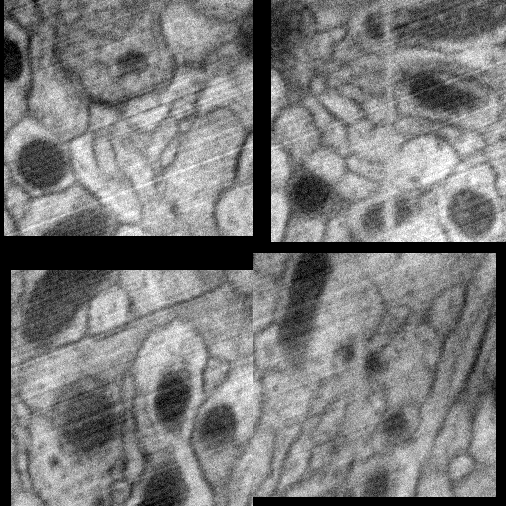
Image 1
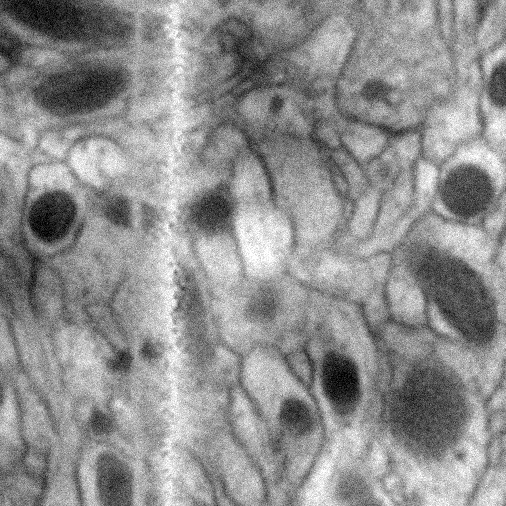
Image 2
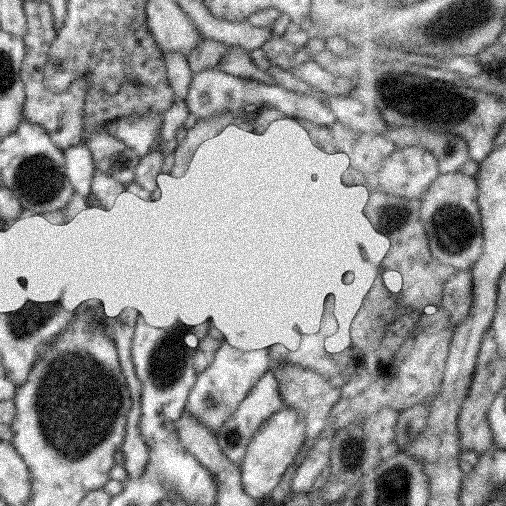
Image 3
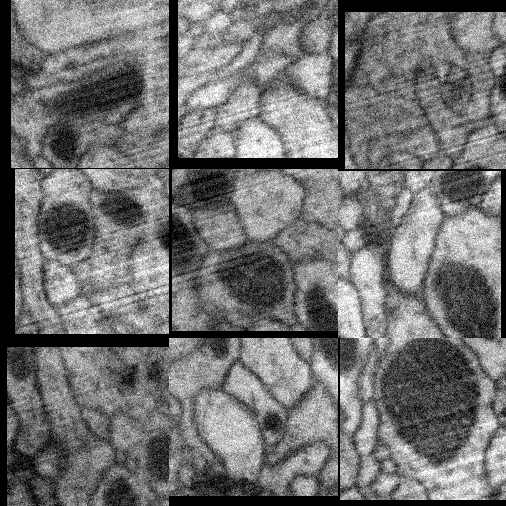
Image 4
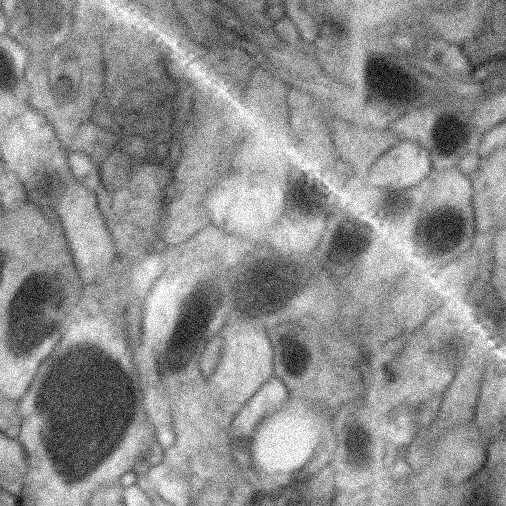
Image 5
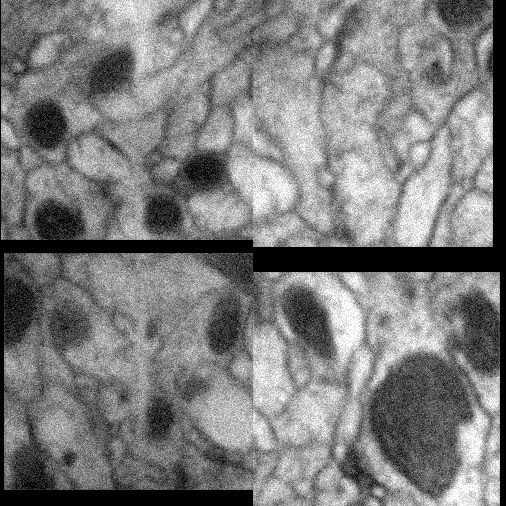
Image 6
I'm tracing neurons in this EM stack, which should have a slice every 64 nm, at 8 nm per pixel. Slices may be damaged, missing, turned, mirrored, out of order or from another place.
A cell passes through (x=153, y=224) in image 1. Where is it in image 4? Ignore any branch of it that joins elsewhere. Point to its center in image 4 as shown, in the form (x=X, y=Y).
(x=311, y=143)

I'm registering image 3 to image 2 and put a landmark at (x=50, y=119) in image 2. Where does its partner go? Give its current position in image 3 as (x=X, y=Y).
(x=455, y=129)

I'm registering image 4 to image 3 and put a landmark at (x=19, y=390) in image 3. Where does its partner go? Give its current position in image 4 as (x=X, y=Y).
(x=489, y=384)

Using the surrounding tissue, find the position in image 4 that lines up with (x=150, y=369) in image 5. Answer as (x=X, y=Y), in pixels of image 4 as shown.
(x=366, y=357)

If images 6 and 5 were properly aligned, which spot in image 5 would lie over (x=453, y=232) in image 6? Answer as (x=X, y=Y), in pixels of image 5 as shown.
(x=47, y=244)

